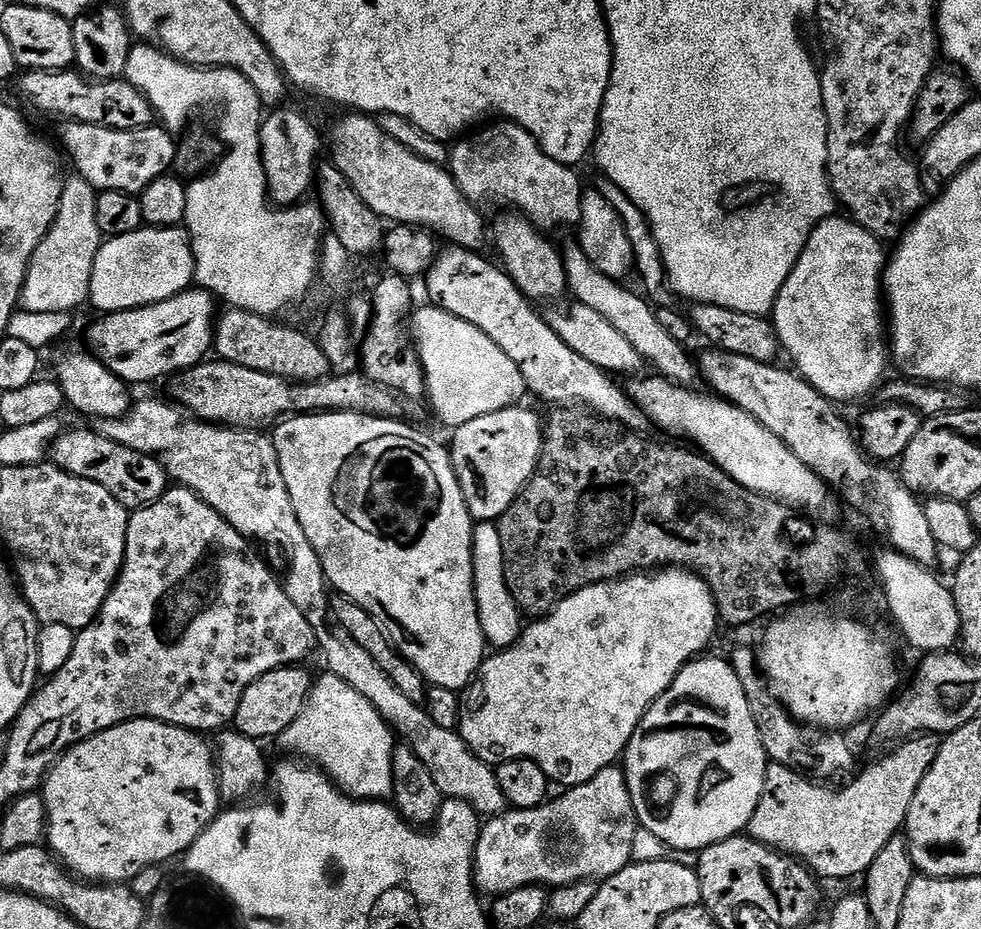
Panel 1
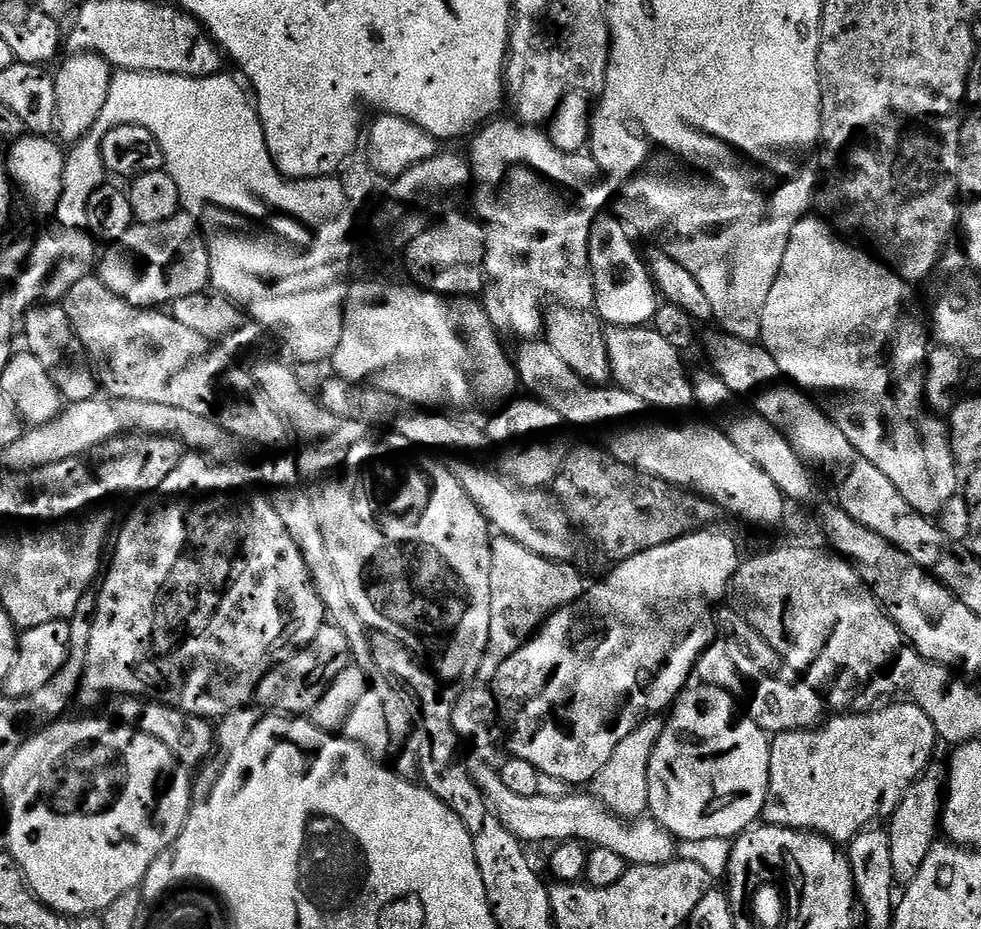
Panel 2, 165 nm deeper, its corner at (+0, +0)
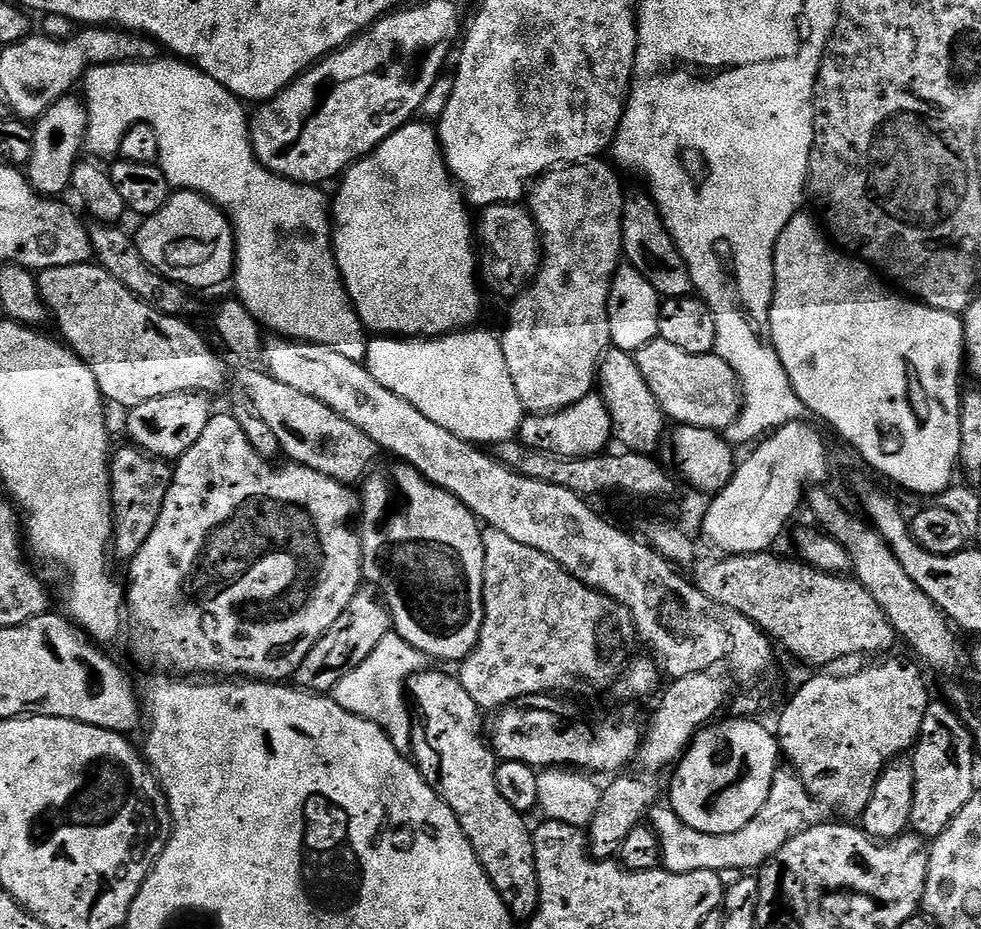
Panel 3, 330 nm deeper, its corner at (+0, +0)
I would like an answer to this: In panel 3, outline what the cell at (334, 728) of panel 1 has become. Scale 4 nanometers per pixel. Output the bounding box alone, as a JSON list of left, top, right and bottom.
[330,634,426,753]

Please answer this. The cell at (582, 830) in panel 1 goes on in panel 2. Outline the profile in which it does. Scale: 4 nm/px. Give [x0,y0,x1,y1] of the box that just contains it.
[590,718,665,818]

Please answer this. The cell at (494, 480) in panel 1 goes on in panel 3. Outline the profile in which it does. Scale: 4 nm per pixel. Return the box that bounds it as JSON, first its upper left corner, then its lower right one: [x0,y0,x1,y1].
[518,394,613,458]

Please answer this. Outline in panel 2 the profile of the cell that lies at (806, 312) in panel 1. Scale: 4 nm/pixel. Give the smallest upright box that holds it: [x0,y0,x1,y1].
[759,214,958,518]

